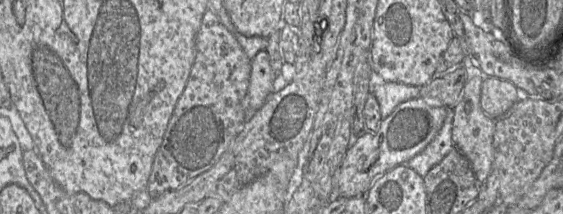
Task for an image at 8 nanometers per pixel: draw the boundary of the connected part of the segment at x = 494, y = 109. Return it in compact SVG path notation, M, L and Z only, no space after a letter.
M485 77L481 88L480 105L486 115L498 119L518 102L517 87L507 80Z

